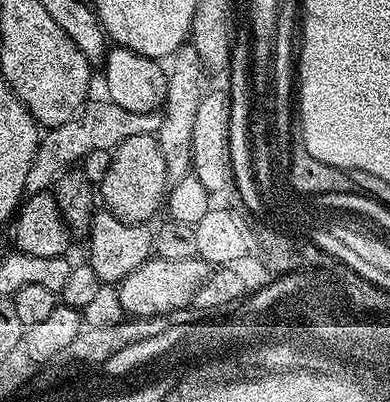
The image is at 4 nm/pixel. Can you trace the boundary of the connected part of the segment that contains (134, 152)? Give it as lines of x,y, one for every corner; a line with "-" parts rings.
130,135
118,148
111,150
110,171
98,182
98,193
104,196
107,212
118,219
133,223
151,222
151,217
161,211
170,188
170,174
166,159
162,159
162,147
159,140
150,143
153,135
146,139
136,139

